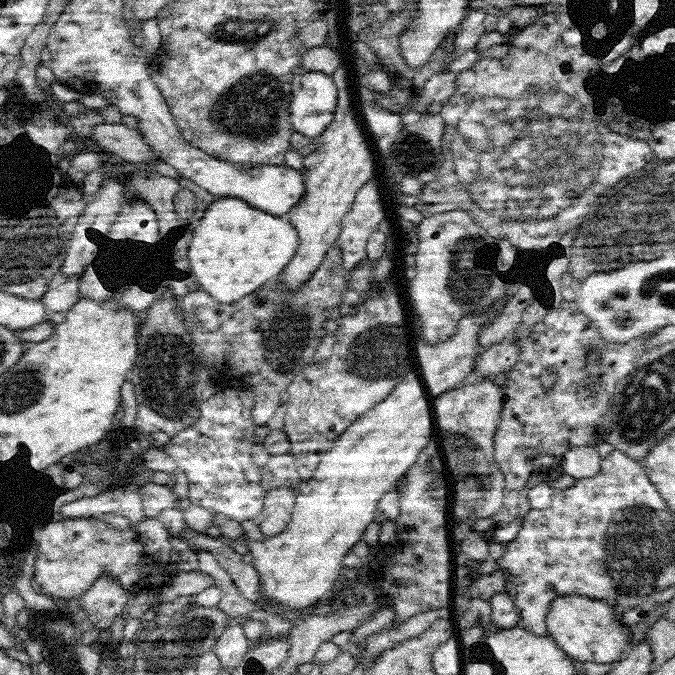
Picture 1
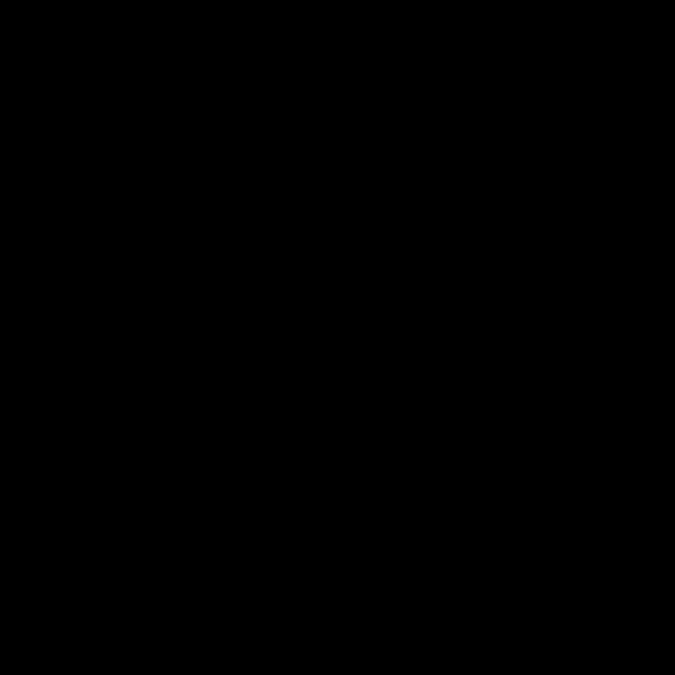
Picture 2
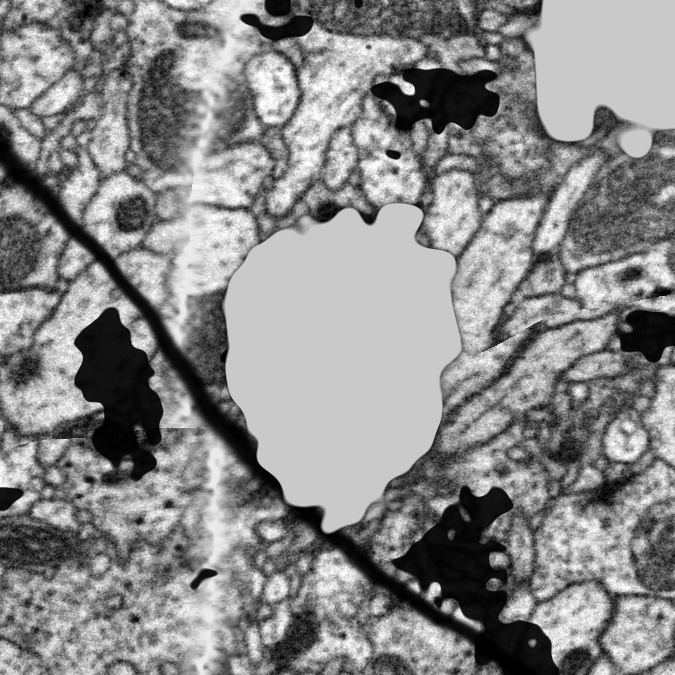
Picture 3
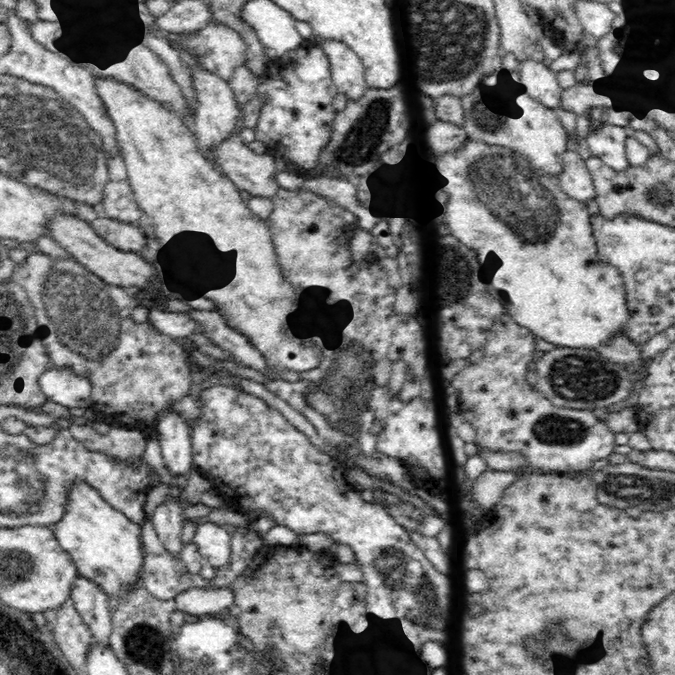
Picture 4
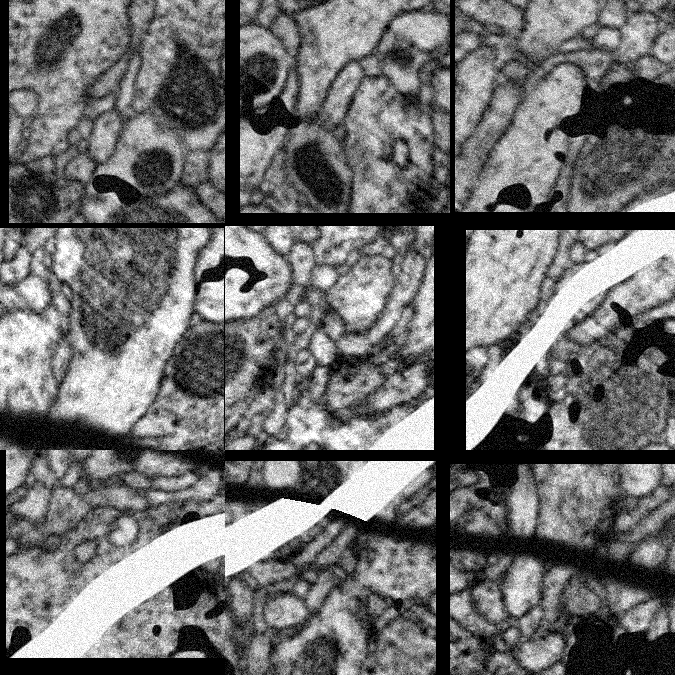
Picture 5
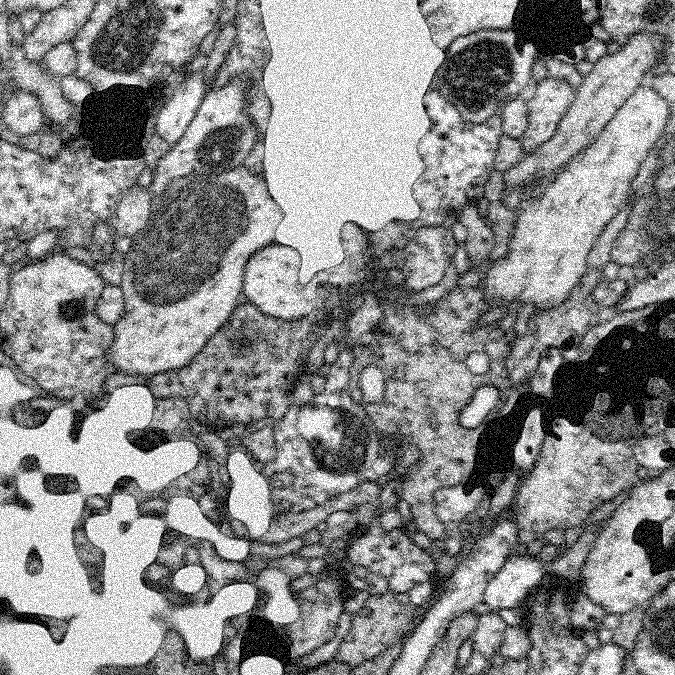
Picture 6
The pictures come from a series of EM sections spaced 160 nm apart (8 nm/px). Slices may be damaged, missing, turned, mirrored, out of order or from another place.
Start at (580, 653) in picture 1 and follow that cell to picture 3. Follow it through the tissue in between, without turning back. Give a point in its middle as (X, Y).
(643, 634)

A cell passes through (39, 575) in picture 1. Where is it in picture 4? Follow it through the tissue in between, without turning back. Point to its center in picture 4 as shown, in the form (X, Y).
(657, 460)

